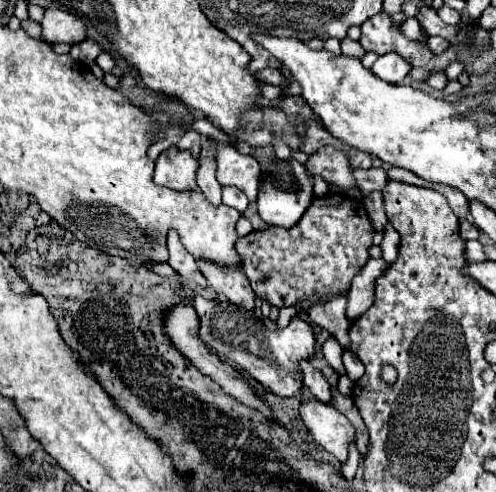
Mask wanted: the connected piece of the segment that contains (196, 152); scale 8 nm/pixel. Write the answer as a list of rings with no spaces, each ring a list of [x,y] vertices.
[[[188,130],[182,134],[180,142],[176,144],[176,150],[190,150],[192,156],[198,160],[200,158],[200,142],[202,142],[202,136],[194,130]]]

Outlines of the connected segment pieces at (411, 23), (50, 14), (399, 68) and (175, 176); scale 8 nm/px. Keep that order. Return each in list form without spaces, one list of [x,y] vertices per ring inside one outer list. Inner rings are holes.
[[[408,18],[404,24],[400,24],[402,26],[402,32],[406,34],[406,38],[410,38],[410,40],[416,40],[416,42],[422,42],[422,38],[424,38],[424,32],[422,32],[422,28],[420,28],[420,24],[416,22],[416,18]]]
[[[48,8],[40,22],[42,26],[42,40],[48,44],[78,44],[86,38],[86,26],[82,20],[70,12],[60,8]]]
[[[390,52],[380,56],[374,66],[372,66],[372,74],[378,76],[380,80],[386,80],[390,84],[400,84],[404,80],[404,76],[408,74],[408,62],[402,60],[398,54]]]
[[[162,152],[160,158],[156,160],[154,182],[174,190],[190,190],[190,186],[196,186],[196,170],[198,170],[198,162],[194,162],[190,154]]]

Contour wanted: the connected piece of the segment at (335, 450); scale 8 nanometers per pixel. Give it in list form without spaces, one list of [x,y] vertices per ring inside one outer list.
[[[316,398],[302,402],[300,416],[310,430],[312,438],[340,462],[346,462],[348,444],[354,442],[354,426],[332,404],[324,404]]]

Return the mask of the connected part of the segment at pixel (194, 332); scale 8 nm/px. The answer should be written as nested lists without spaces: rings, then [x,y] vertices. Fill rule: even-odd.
[[[182,304],[182,306],[172,306],[170,310],[166,310],[164,318],[162,318],[162,328],[164,328],[164,334],[170,338],[170,342],[178,348],[178,352],[188,360],[192,362],[192,366],[196,366],[202,374],[210,376],[214,382],[218,382],[222,386],[222,390],[226,390],[226,394],[238,398],[240,402],[244,402],[246,406],[254,406],[256,410],[262,410],[262,414],[266,414],[266,418],[274,420],[270,410],[262,404],[262,400],[250,390],[250,386],[244,382],[244,378],[226,362],[222,362],[216,354],[212,354],[198,338],[198,316],[196,316],[196,310],[190,306],[190,304]]]

